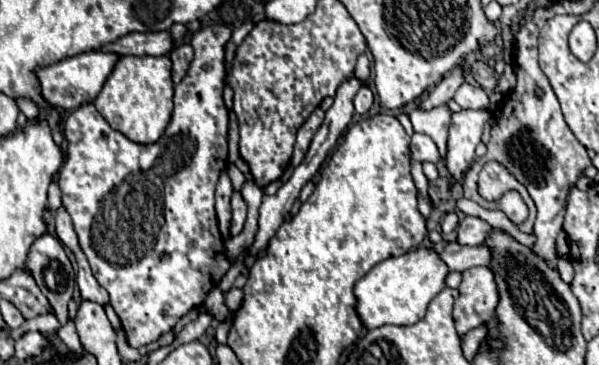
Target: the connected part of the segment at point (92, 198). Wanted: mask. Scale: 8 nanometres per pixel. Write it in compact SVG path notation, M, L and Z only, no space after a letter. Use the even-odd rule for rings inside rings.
M209 26L209 28L203 28L203 30L199 30L199 32L195 32L191 36L191 46L195 50L195 58L193 58L193 62L191 62L185 78L175 86L175 110L173 110L171 122L169 122L165 134L161 136L161 140L155 142L155 144L137 144L137 142L131 142L121 132L113 130L105 122L105 118L95 110L93 104L79 106L65 120L63 136L67 140L67 158L65 158L65 162L63 162L63 166L61 166L59 174L57 174L61 192L63 192L63 206L71 214L75 232L79 236L81 250L85 252L85 256L89 260L89 266L93 270L93 276L109 292L111 306L117 312L117 316L121 318L121 324L123 324L123 330L127 334L129 344L135 346L135 348L147 346L147 344L159 340L163 334L167 334L179 322L181 316L185 316L193 308L199 308L203 304L205 296L209 294L209 290L213 290L219 284L219 280L223 278L223 274L229 270L229 260L225 256L225 244L223 244L221 232L217 228L217 216L215 216L215 208L213 208L213 204L215 204L215 198L213 198L215 186L217 186L217 180L219 180L221 170L227 164L227 108L223 104L223 86L225 86L225 78L227 78L225 46L227 46L229 40L231 40L231 30L227 26ZM143 220L149 220L151 226L145 228L143 226L145 224Z

